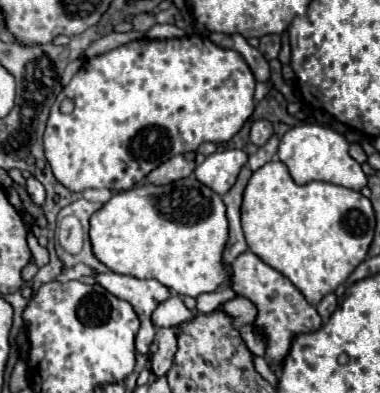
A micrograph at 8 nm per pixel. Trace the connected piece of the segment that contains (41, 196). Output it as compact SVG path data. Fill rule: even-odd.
M29 178L27 180L27 192L29 192L29 196L31 196L31 200L35 202L35 204L43 204L45 202L45 188L43 188L43 184L39 184L39 180L35 180L35 178Z

